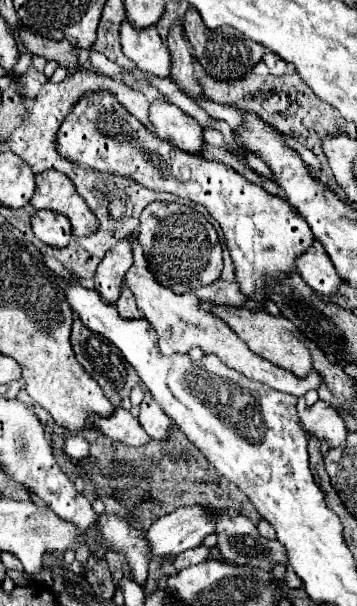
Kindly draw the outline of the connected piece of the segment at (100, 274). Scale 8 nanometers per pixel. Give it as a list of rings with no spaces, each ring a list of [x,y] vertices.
[[[124,238],[120,244],[114,244],[106,256],[102,258],[96,276],[94,276],[94,290],[108,302],[116,302],[122,290],[124,274],[132,266],[132,240]]]

